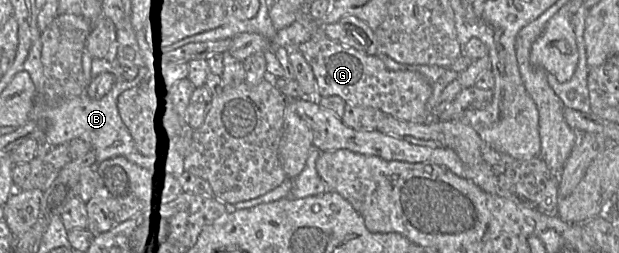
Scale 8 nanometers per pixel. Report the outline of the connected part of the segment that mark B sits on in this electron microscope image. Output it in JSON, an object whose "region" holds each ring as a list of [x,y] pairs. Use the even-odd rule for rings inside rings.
{"region":[[[147,65],[145,67],[139,68],[138,74],[133,80],[121,81],[121,82],[115,81],[112,88],[100,99],[92,99],[87,95],[86,91],[83,91],[80,95],[67,99],[62,103],[60,103],[55,108],[47,110],[46,113],[43,115],[43,120],[36,121],[36,122],[41,122],[43,128],[45,129],[46,142],[51,147],[55,147],[63,143],[66,143],[70,140],[80,138],[91,144],[91,149],[95,152],[95,156],[96,156],[95,164],[98,164],[110,158],[121,156],[126,158],[131,163],[136,164],[142,169],[155,168],[159,172],[161,177],[176,176],[181,178],[186,172],[186,163],[185,160],[182,158],[182,149],[184,148],[184,144],[187,143],[187,139],[191,138],[192,128],[186,125],[183,131],[179,135],[177,135],[174,139],[172,139],[161,151],[153,155],[144,156],[136,150],[133,139],[127,127],[122,122],[118,112],[118,108],[117,108],[118,96],[125,90],[130,89],[132,87],[136,87],[140,82],[140,80],[150,71],[150,68],[152,66],[153,65]],[[168,159],[173,159],[174,163],[172,167],[169,167],[167,165]]]}

